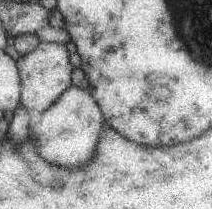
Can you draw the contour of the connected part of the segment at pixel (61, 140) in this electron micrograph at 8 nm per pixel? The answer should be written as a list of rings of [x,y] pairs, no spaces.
[[[75,85],[63,95],[47,112],[41,121],[29,124],[29,135],[36,139],[37,152],[57,166],[83,168],[89,166],[99,150],[101,130],[105,126],[105,116],[95,96],[88,89]]]

